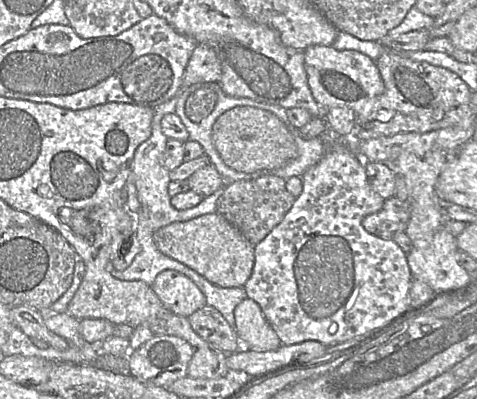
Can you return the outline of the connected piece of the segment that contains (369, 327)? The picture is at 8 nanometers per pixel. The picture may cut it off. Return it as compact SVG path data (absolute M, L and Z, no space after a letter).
M329 130L330 140L323 157L302 175L303 189L295 198L291 209L286 213L282 221L258 244L254 246L254 266L251 276L244 284L248 298L257 302L262 313L271 327L278 335L283 345L298 344L303 341L319 341L327 347L337 345L357 336L364 336L357 342L361 342L393 319L400 316L410 308L409 289L413 279L405 253L392 239L385 239L369 233L362 225L362 220L369 214L380 211L386 199L378 195L370 186L365 161L352 152L343 142L336 139Z

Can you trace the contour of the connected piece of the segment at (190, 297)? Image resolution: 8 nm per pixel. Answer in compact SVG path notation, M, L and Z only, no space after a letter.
M175 270L160 272L151 287L163 306L179 316L188 317L207 304L197 285Z

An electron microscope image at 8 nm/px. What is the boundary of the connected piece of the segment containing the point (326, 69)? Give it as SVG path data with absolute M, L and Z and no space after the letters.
M312 45L303 52L309 88L323 109L344 106L357 112L366 102L385 91L375 61L361 52L336 50L333 46L324 45Z

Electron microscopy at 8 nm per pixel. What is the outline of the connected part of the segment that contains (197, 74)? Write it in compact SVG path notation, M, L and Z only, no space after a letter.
M197 43L184 70L181 89L197 83L219 82L221 75L221 63L214 49Z

